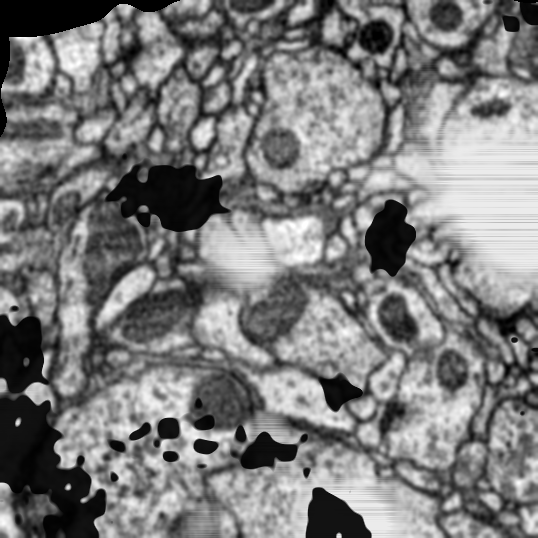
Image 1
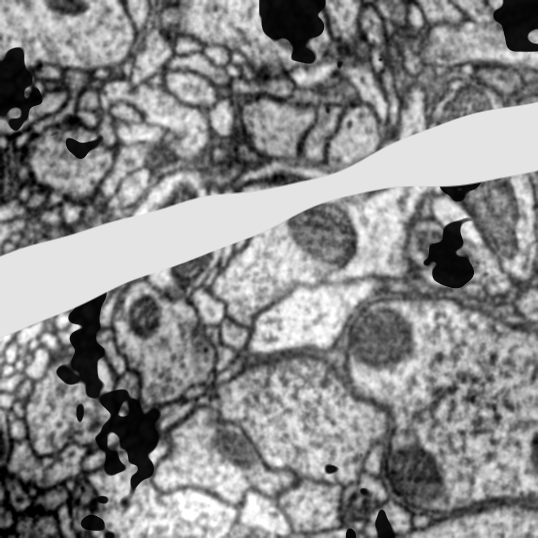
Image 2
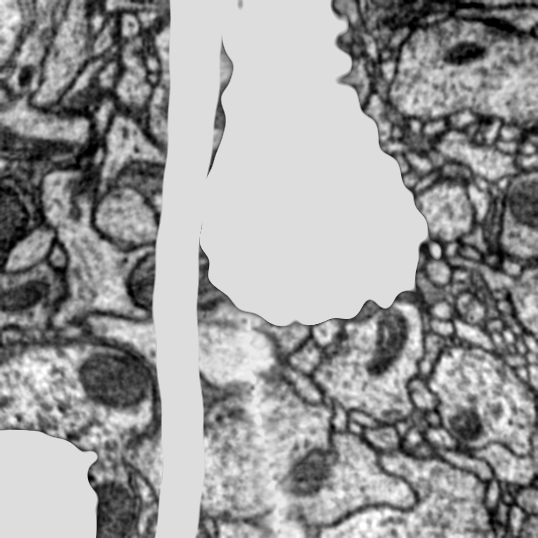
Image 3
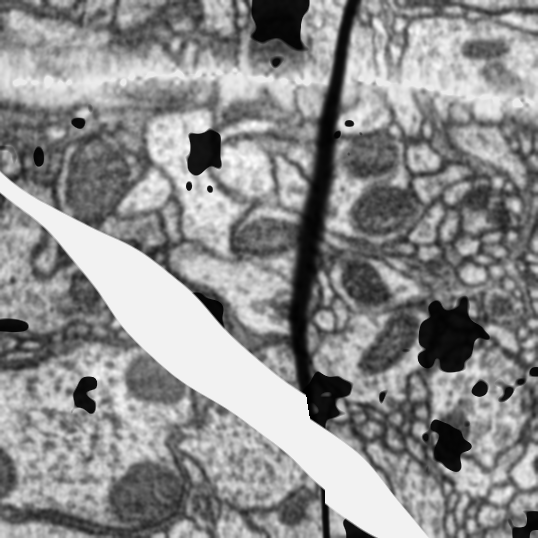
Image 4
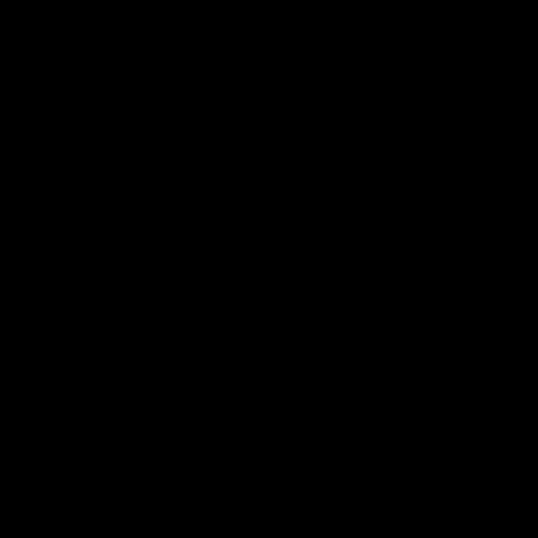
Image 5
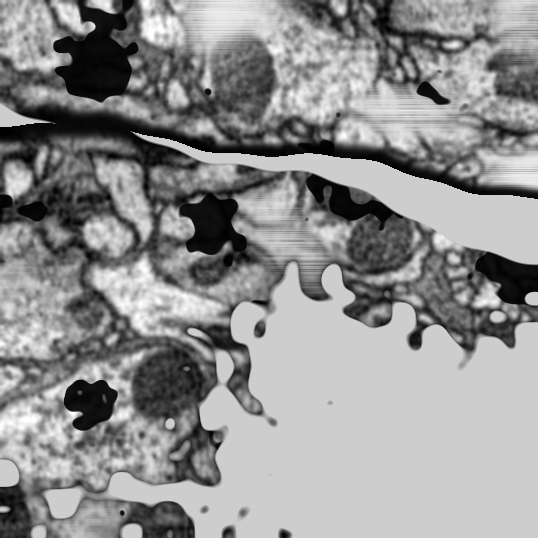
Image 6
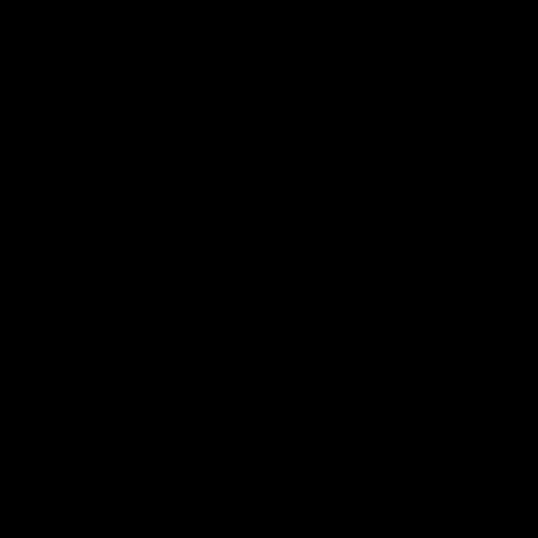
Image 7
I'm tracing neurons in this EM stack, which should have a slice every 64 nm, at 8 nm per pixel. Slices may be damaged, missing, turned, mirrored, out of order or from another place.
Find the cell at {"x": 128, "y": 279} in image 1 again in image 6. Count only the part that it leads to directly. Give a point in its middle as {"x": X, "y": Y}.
{"x": 108, "y": 236}

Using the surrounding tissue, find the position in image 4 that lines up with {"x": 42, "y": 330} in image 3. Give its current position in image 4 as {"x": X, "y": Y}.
{"x": 106, "y": 326}

